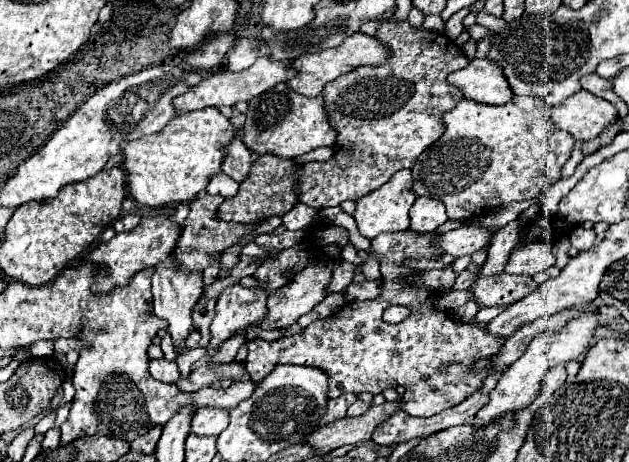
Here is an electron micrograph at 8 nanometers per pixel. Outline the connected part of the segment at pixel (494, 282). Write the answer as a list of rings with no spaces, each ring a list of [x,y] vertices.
[[[508,273],[480,277],[472,285],[472,293],[476,295],[478,303],[484,307],[512,305],[536,289],[538,285],[530,275],[508,275]]]

